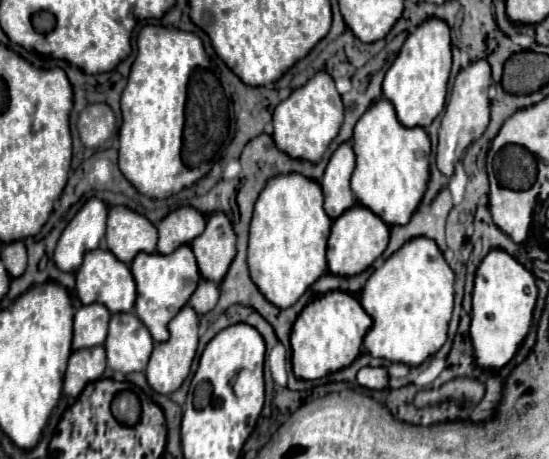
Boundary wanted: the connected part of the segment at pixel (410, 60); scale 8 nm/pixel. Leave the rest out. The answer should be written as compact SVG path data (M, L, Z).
M430 18L406 38L394 64L388 68L384 76L384 84L382 84L384 98L392 102L402 126L428 128L432 120L442 112L444 102L446 102L450 66L452 66L450 28L442 20Z

